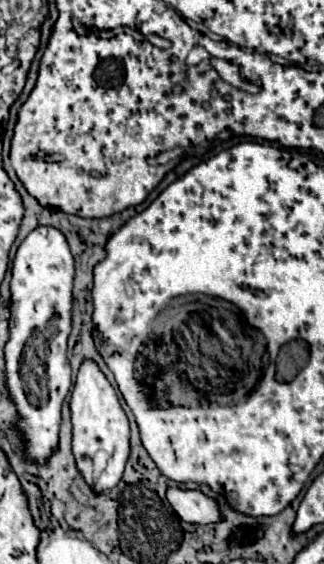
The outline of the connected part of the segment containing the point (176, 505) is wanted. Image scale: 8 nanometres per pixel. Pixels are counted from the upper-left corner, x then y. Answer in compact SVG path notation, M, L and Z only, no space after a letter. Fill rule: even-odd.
M170 486L166 498L176 514L190 524L214 524L222 520L218 500L200 490L182 490L178 486Z

